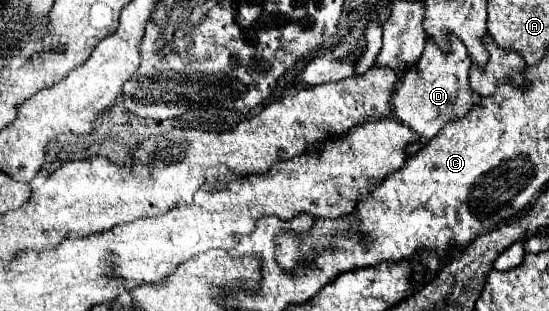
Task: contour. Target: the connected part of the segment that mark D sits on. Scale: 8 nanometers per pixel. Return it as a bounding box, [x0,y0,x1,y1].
[389,40,473,156]

